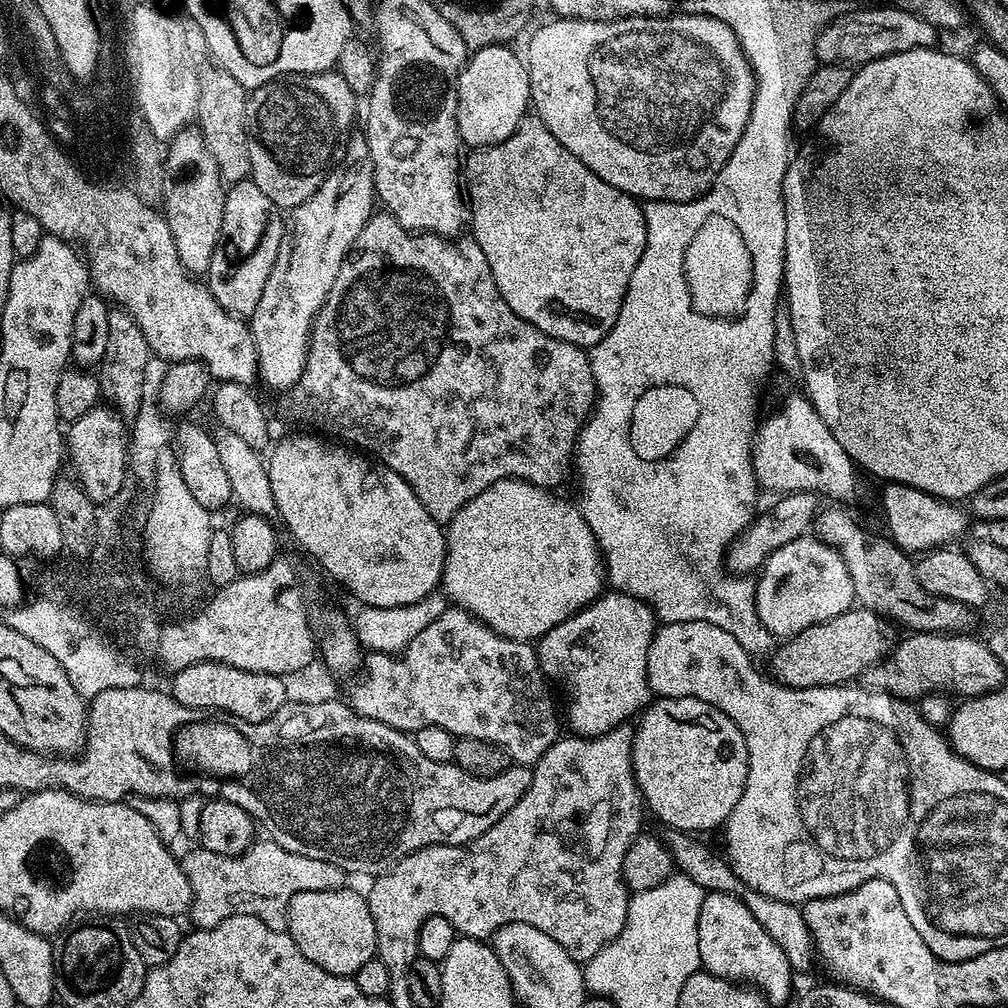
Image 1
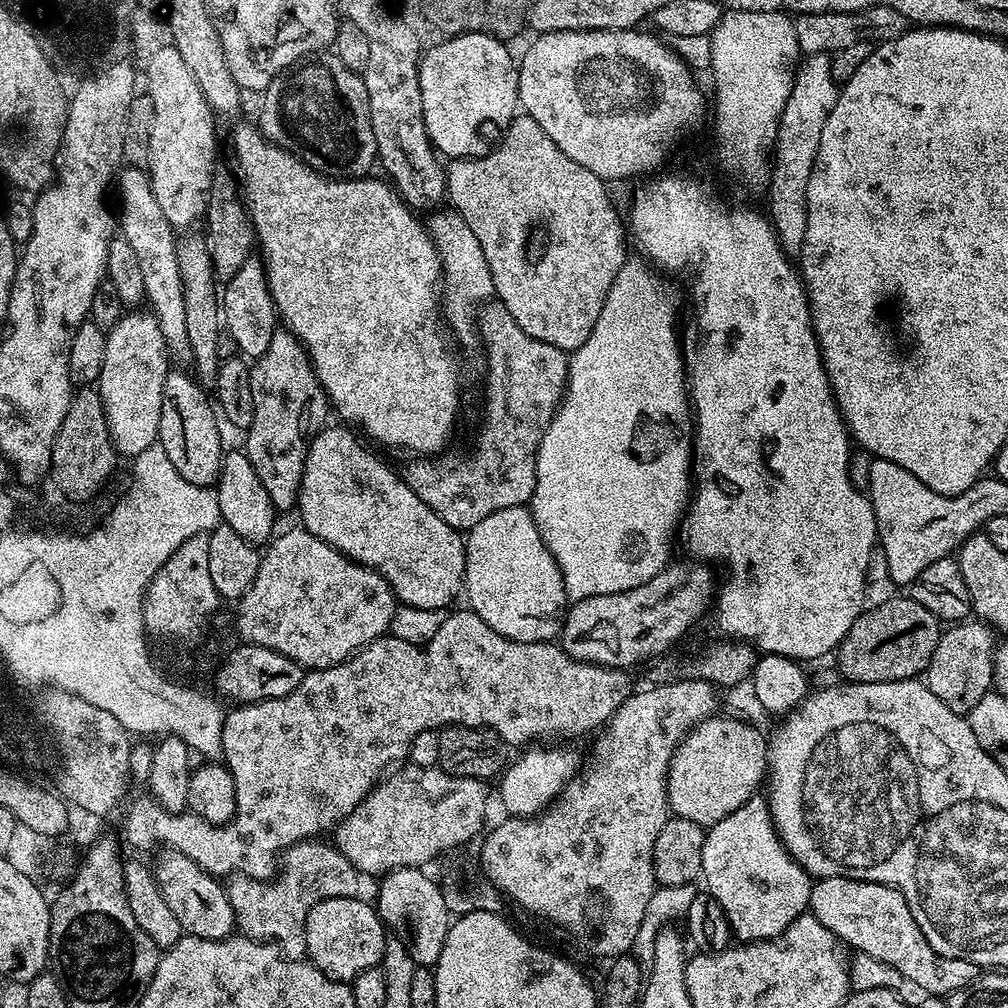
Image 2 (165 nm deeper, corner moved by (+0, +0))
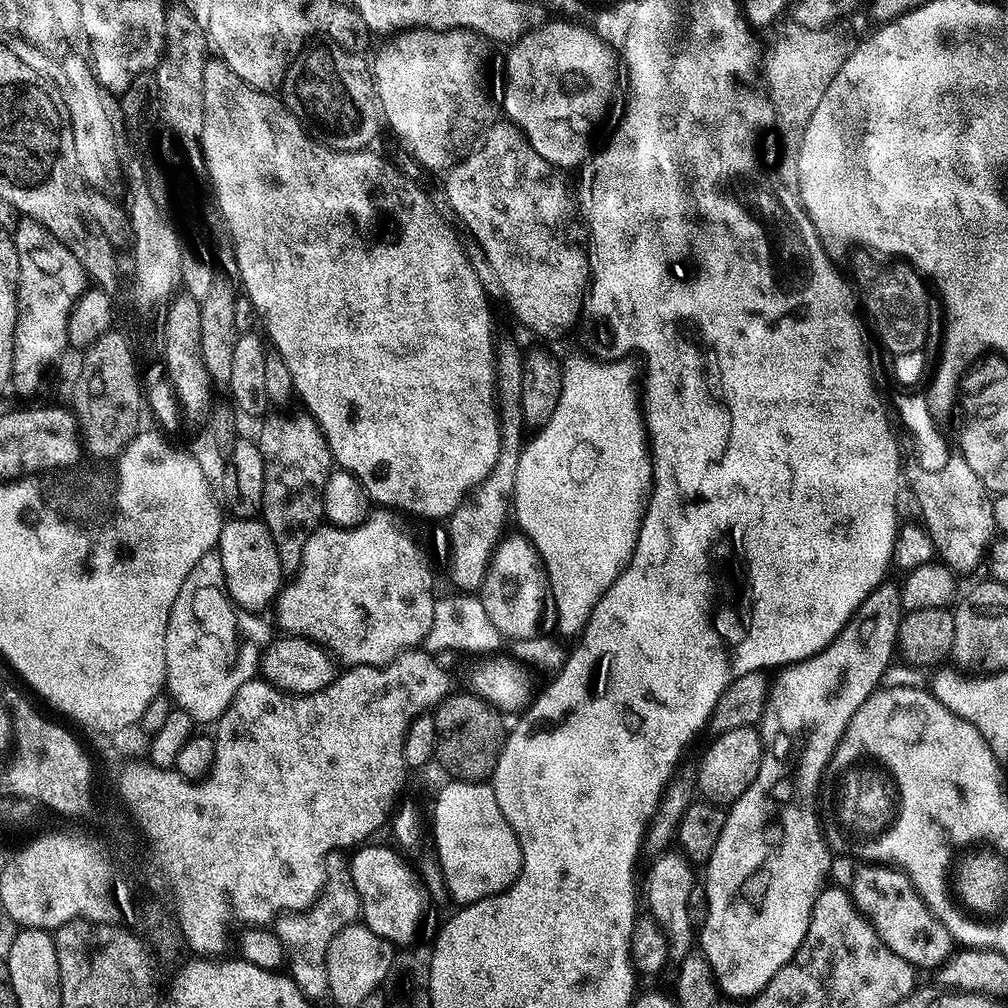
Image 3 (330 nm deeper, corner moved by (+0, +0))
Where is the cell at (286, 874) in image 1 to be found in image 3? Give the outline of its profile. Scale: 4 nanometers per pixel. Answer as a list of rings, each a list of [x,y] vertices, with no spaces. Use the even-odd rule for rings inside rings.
[[[343,851],[332,852],[324,858],[324,889],[311,907],[300,912],[280,914],[275,917],[274,931],[284,947],[287,963],[292,963],[292,981],[309,998],[328,996],[326,954],[332,939],[348,924],[357,923],[360,916],[360,899],[354,886],[350,860]]]

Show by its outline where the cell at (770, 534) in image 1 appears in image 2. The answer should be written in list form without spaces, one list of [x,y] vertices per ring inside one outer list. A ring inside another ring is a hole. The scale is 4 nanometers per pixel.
[[[688,562],[692,564],[675,564],[669,563],[658,574],[654,574],[654,578],[650,578],[650,582],[642,582],[642,586],[634,586],[634,590],[619,591],[618,594],[595,595],[593,598],[586,598],[575,601],[565,613],[560,631],[560,645],[568,656],[578,661],[586,661],[588,664],[598,664],[606,668],[622,668],[631,669],[630,666],[640,664],[643,660],[652,660],[655,656],[660,656],[679,636],[684,636],[688,632],[688,627],[703,614],[704,608],[711,609],[714,604],[714,597],[718,591],[718,580],[712,577],[713,569],[704,562]]]

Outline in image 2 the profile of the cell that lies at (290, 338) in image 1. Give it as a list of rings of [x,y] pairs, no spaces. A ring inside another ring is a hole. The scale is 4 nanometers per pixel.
[[[278,330],[266,346],[266,354],[258,358],[260,364],[250,371],[250,394],[254,394],[254,418],[246,429],[248,436],[242,450],[254,466],[254,474],[266,486],[270,502],[277,513],[295,509],[300,498],[300,483],[308,453],[309,437],[317,431],[316,419],[329,407],[316,369],[308,358],[308,349],[298,337],[287,330]]]

